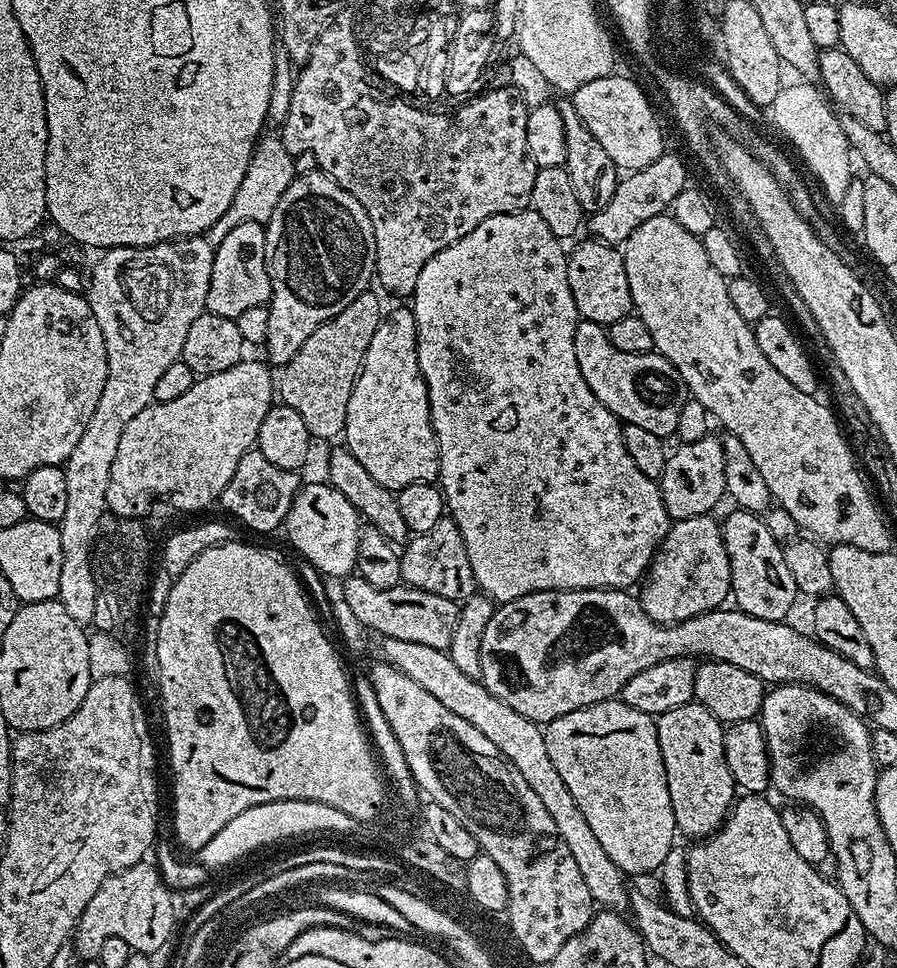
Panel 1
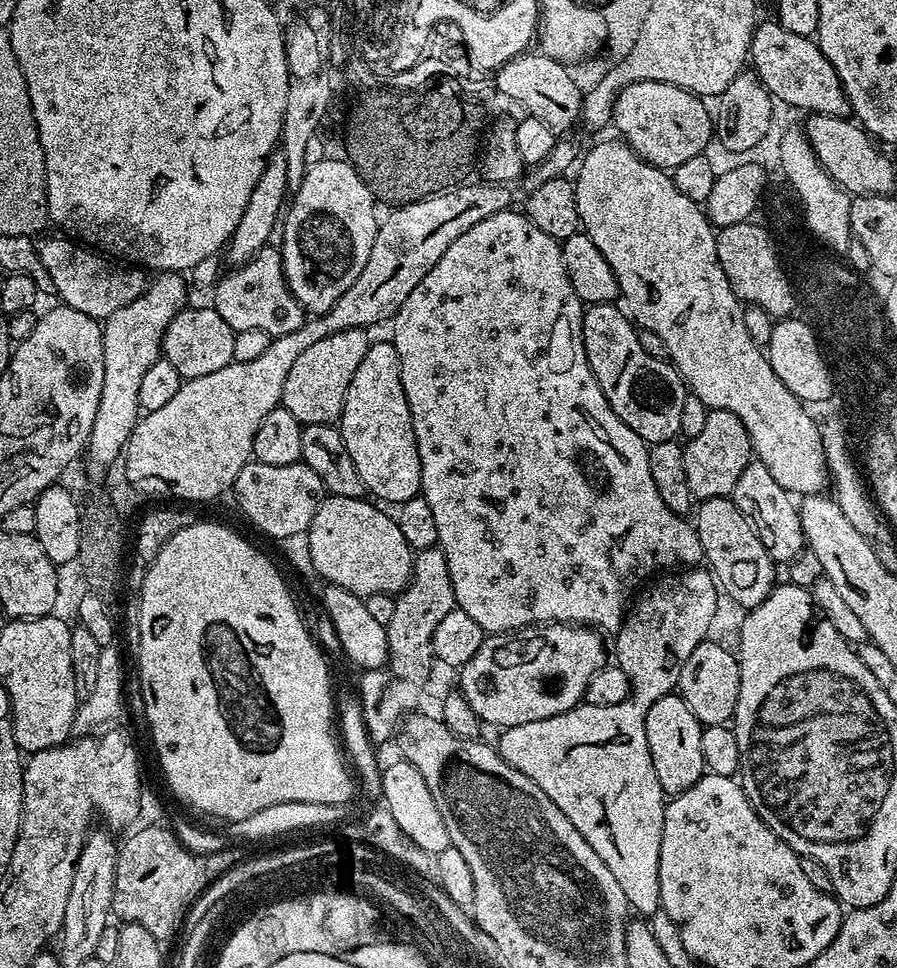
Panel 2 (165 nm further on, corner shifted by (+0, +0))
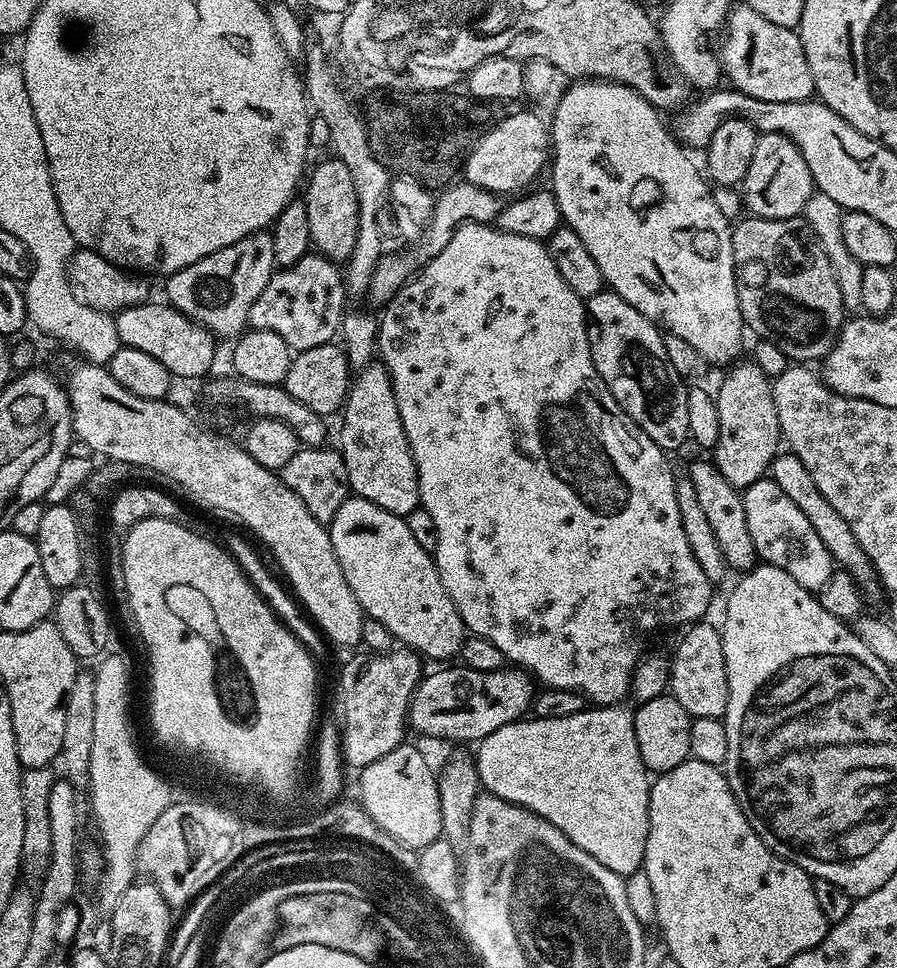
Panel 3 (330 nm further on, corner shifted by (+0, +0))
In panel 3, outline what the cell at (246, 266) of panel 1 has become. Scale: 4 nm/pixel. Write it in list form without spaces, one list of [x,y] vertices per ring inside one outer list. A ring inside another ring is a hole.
[[[309,254],[298,258],[294,266],[277,267],[270,282],[266,282],[266,290],[262,290],[254,306],[250,306],[248,323],[256,330],[273,331],[293,353],[298,353],[337,339],[346,315],[344,300],[341,265],[326,256]]]

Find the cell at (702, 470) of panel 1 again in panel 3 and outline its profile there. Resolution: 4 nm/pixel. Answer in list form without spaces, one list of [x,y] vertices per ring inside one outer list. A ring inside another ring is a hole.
[[[750,358],[733,363],[727,372],[728,377],[714,392],[718,406],[718,442],[710,456],[716,468],[722,470],[722,478],[730,486],[743,490],[765,479],[772,461],[781,451],[782,437],[770,377]]]

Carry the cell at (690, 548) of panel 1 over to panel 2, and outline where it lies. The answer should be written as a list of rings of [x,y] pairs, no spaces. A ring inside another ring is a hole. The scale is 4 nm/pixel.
[[[692,566],[660,579],[655,581],[657,584],[653,588],[646,589],[644,593],[641,591],[635,597],[615,633],[616,652],[624,656],[619,657],[618,663],[630,681],[627,698],[618,702],[618,706],[594,706],[581,702],[562,714],[554,714],[554,718],[542,718],[542,722],[522,722],[522,726],[503,729],[499,733],[498,743],[503,760],[514,766],[514,770],[526,774],[526,778],[535,782],[542,794],[546,794],[546,798],[550,798],[550,802],[554,802],[554,806],[558,806],[558,810],[570,818],[570,822],[574,822],[574,830],[578,830],[578,834],[590,842],[594,854],[606,862],[606,870],[610,870],[618,886],[622,886],[629,909],[644,918],[661,911],[658,862],[666,803],[666,794],[658,782],[658,774],[654,774],[654,762],[650,762],[650,746],[646,742],[646,710],[650,710],[655,700],[673,691],[674,682],[680,679],[684,657],[709,635],[708,627],[716,616],[716,603],[722,600],[718,585],[707,567]]]

